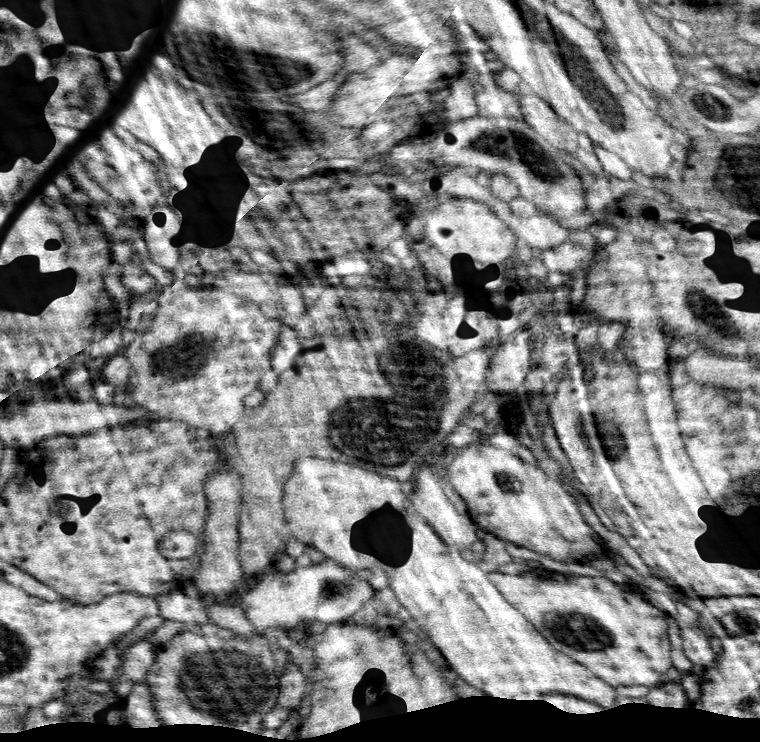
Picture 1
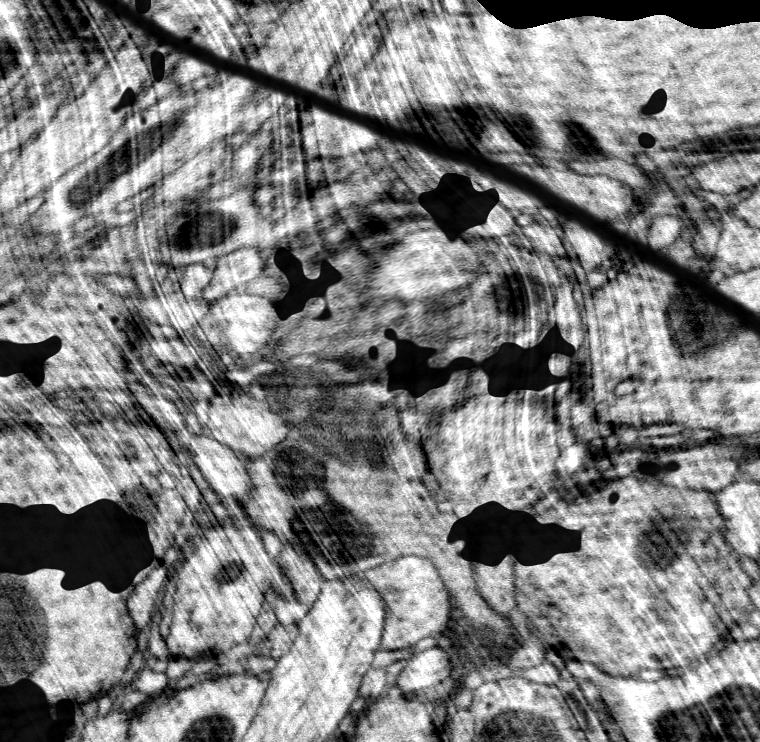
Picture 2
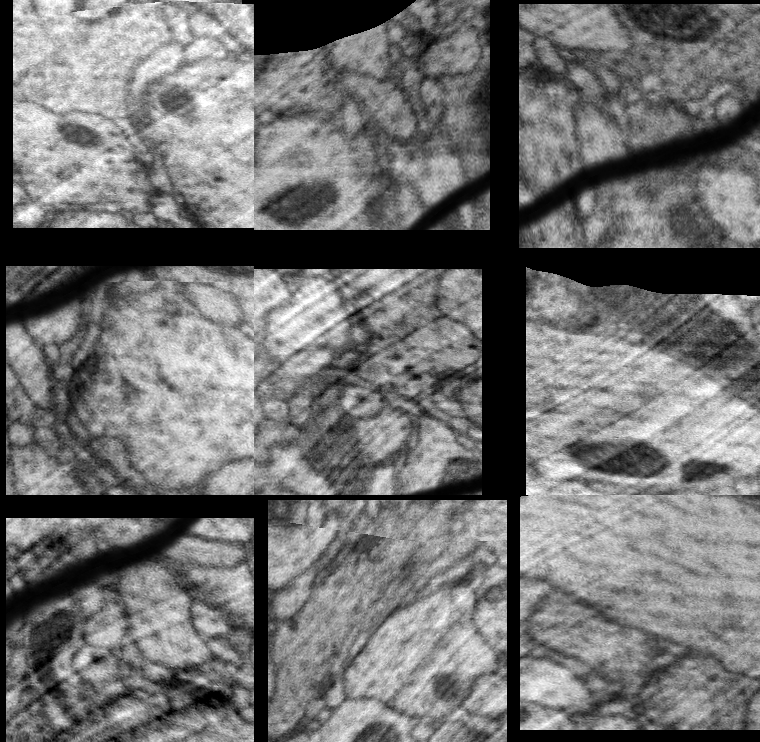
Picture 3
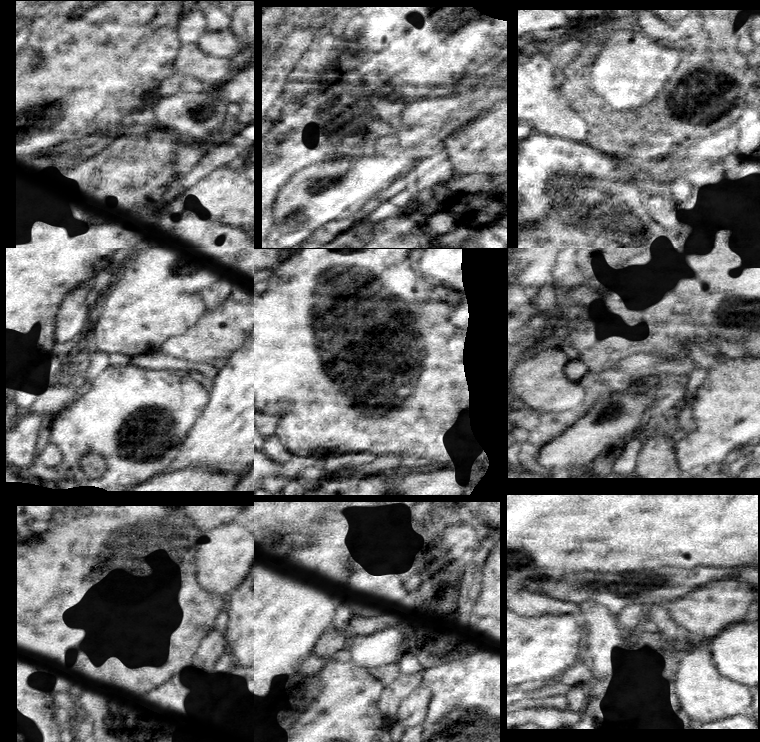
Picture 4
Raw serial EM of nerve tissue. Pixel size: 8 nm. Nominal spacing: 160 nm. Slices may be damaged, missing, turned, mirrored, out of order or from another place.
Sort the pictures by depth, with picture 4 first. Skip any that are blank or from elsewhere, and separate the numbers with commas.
4, 2, 1, 3

